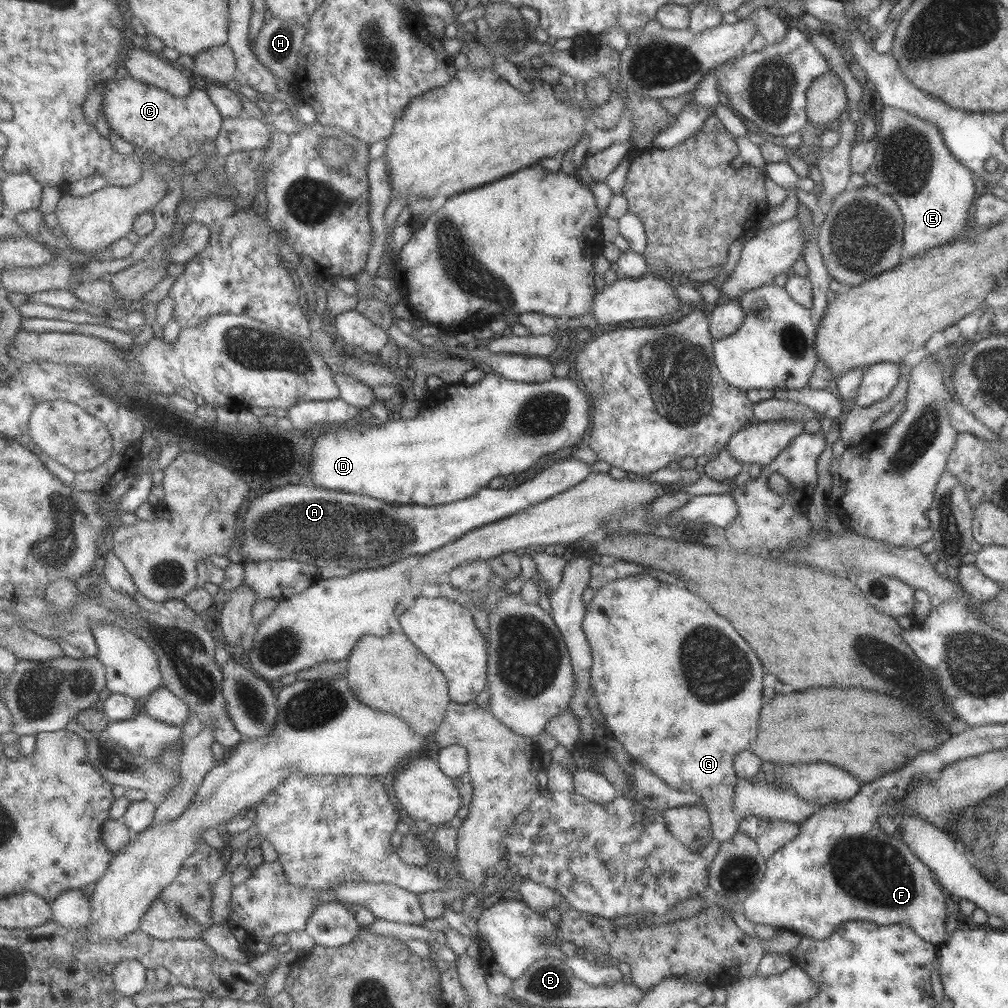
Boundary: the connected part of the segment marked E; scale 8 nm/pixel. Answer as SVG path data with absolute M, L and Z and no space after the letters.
M877 105L877 134L874 134L875 154L871 166L875 168L881 182L875 188L879 193L889 195L897 204L904 221L903 227L903 257L914 258L925 250L942 246L963 232L969 207L973 203L975 186L971 180L971 172L955 157L943 143L940 130L927 121L911 115L899 108Z

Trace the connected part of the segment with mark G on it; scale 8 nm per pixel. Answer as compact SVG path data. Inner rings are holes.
M629 574L625 578L615 579L601 588L594 591L591 602L587 604L587 614L583 620L583 626L587 633L587 640L590 643L590 653L593 664L590 669L590 687L593 689L597 707L605 719L605 728L609 730L611 736L622 744L625 752L630 753L632 761L639 763L645 770L659 777L665 784L681 790L682 792L693 792L700 797L699 807L707 811L710 827L712 828L712 838L717 842L729 840L735 832L741 816L733 812L732 793L738 776L733 768L733 757L739 750L751 748L751 742L755 742L755 730L757 730L757 718L759 718L759 708L761 708L761 664L755 658L753 650L747 646L747 642L733 630L733 626L717 616L697 594L689 592L684 586L661 582L655 578L642 574Z

